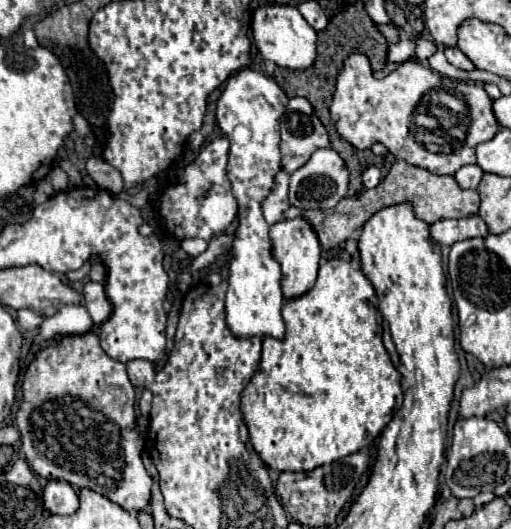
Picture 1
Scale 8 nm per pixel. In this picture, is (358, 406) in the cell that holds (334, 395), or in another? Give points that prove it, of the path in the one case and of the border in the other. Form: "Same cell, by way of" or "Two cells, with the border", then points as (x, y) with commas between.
Same cell, by way of (344, 409)

